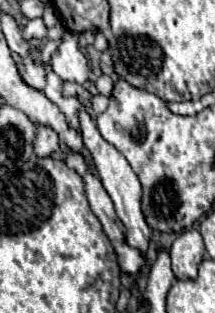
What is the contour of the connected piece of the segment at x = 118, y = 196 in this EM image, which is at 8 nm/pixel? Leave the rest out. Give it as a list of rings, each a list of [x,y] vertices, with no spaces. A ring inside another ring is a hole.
[[[81,105],[79,107],[79,123],[81,123],[81,135],[83,135],[83,143],[85,147],[89,149],[91,157],[93,157],[93,163],[97,167],[97,173],[99,173],[99,179],[105,187],[105,191],[109,193],[113,205],[115,205],[115,211],[117,211],[117,217],[125,223],[127,231],[129,231],[129,243],[133,243],[133,247],[141,247],[141,251],[147,251],[149,247],[149,237],[151,237],[151,227],[145,223],[145,217],[141,213],[141,183],[137,179],[137,175],[133,173],[131,165],[127,163],[127,159],[111,145],[107,143],[97,125],[95,125],[95,119],[87,113],[87,109]]]

